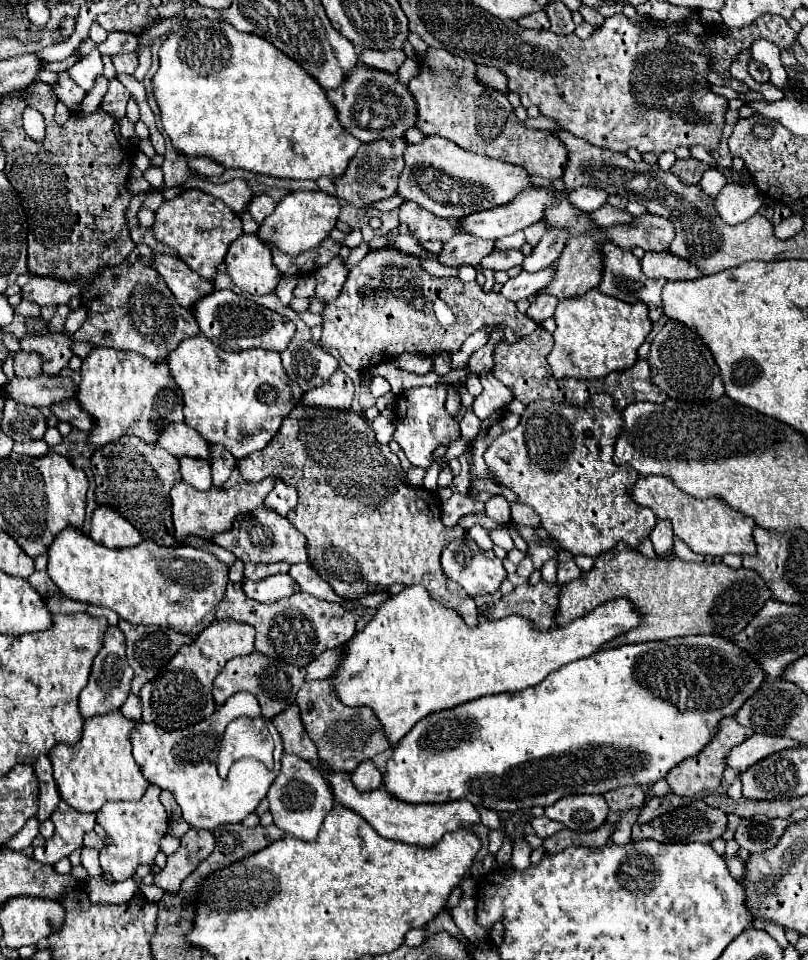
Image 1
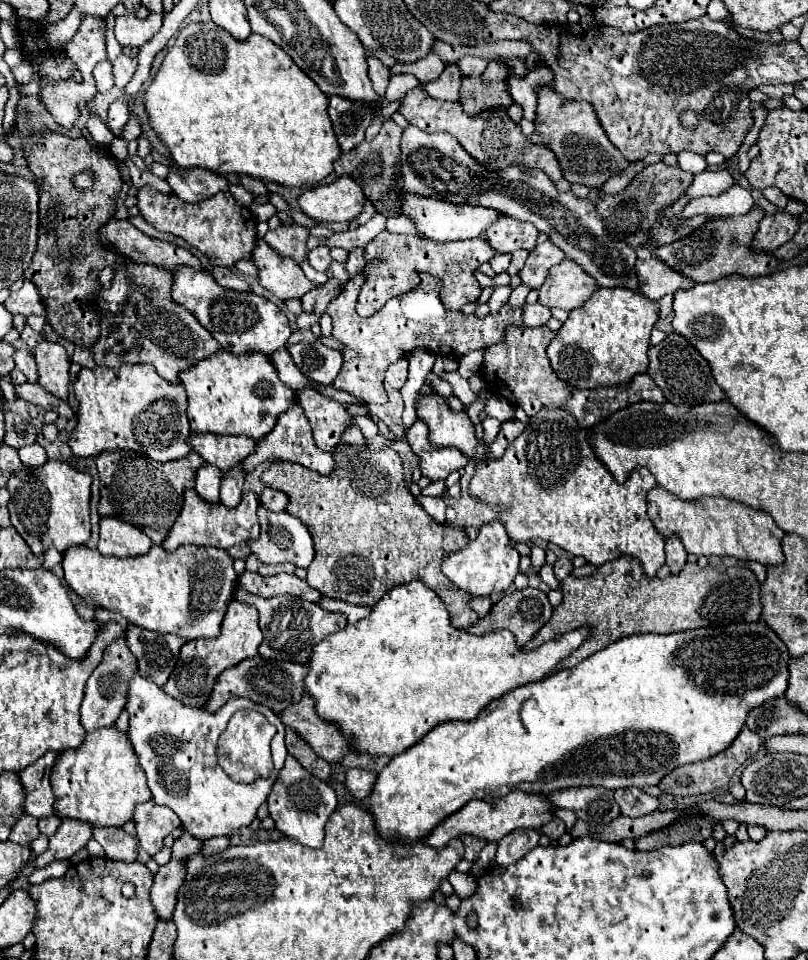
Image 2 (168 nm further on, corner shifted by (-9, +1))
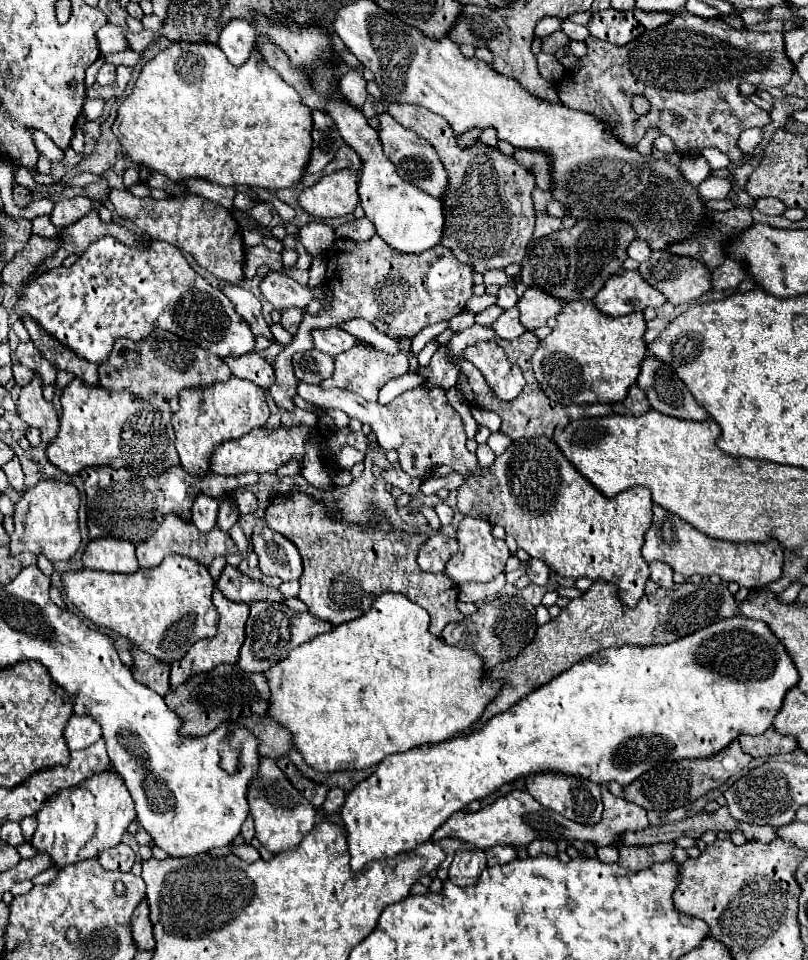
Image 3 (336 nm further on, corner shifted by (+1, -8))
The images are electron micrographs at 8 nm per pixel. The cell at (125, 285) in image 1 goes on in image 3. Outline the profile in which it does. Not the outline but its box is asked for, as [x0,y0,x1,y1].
[98,331,232,411]

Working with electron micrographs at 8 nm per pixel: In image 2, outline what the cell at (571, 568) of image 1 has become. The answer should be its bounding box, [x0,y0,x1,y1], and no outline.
[554,558,574,582]

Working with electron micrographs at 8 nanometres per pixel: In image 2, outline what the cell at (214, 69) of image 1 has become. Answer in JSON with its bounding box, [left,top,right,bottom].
[144,20,342,186]

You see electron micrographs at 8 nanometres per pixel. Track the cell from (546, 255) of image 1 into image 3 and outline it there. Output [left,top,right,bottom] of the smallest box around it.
[496,285,518,311]

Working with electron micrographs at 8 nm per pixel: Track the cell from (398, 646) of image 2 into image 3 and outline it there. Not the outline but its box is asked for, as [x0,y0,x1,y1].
[264,593,500,773]

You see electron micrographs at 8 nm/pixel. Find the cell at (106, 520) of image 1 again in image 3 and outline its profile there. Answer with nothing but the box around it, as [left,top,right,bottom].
[82,537,138,573]

